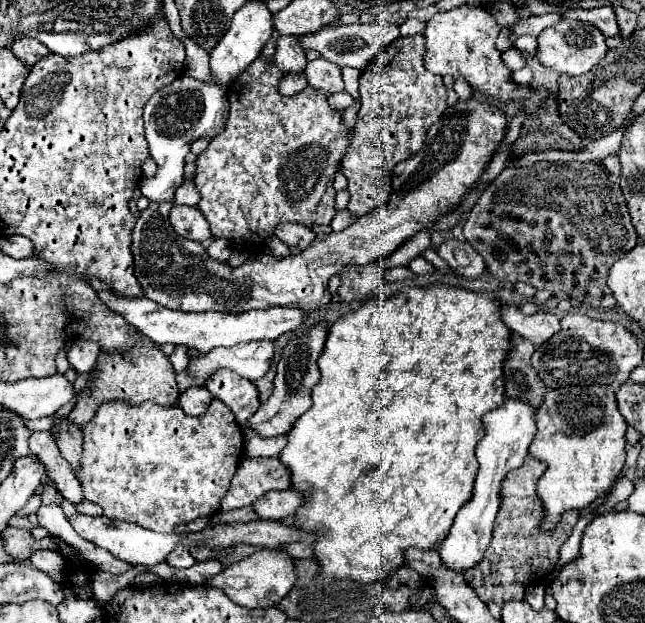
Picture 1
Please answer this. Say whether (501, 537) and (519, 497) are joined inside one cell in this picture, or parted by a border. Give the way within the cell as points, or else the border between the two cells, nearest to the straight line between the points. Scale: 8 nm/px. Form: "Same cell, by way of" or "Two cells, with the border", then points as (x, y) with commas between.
Same cell, by way of (503, 515)

